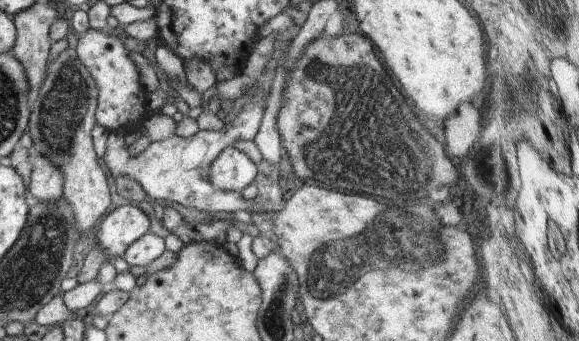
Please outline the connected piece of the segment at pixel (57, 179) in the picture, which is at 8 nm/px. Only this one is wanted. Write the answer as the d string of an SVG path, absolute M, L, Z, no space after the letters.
M34 157L28 179L27 193L32 195L37 203L54 203L60 199L64 179L60 169L54 167L48 157Z

